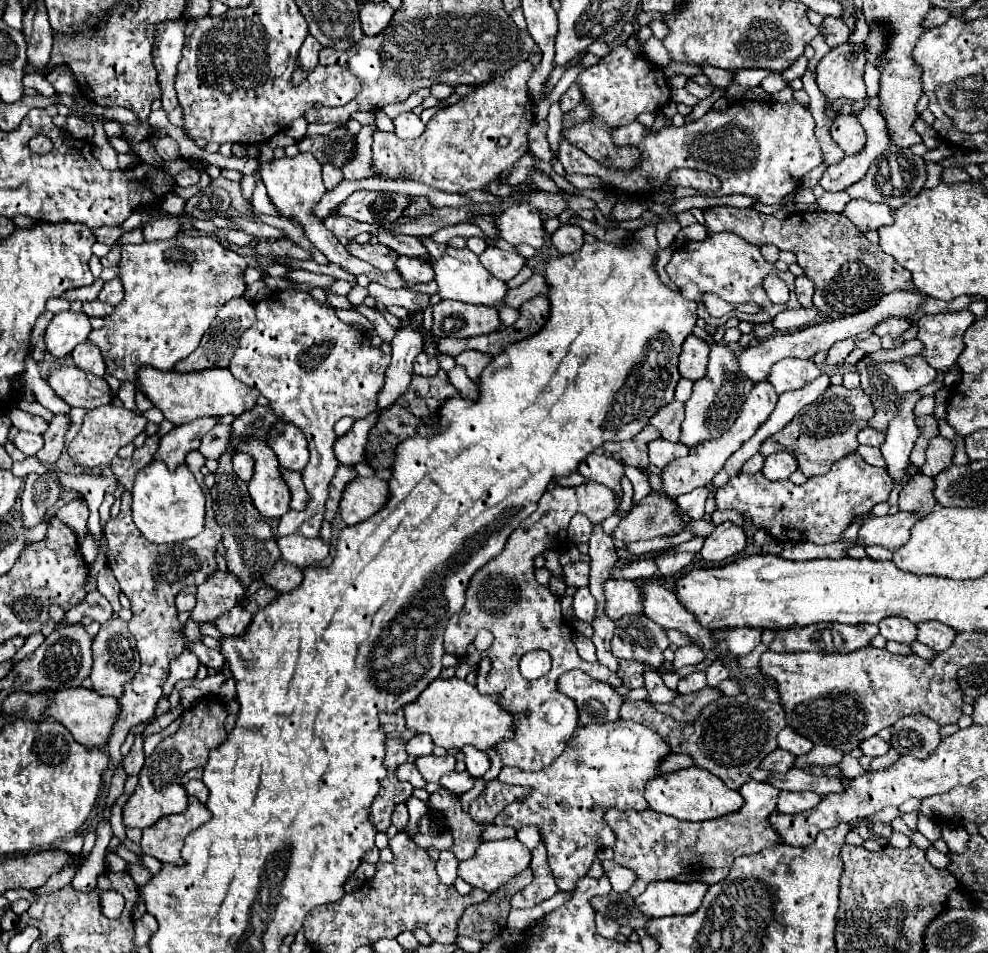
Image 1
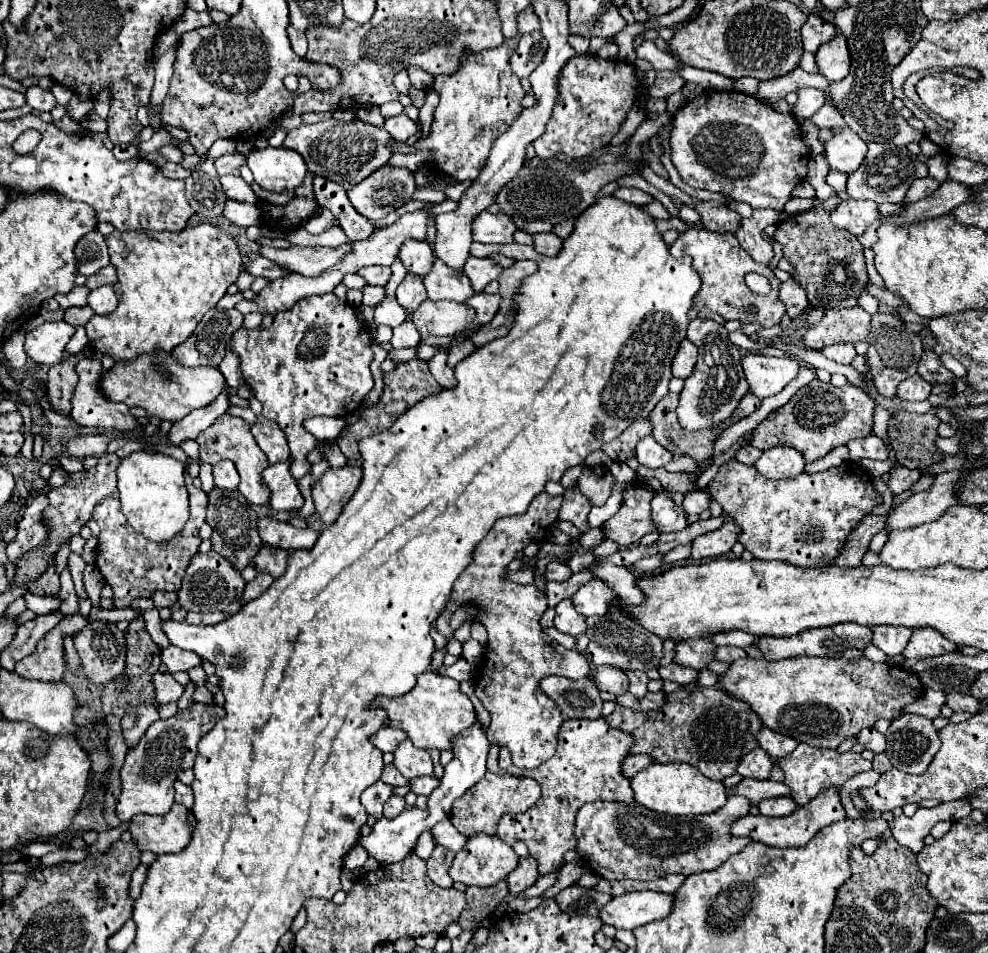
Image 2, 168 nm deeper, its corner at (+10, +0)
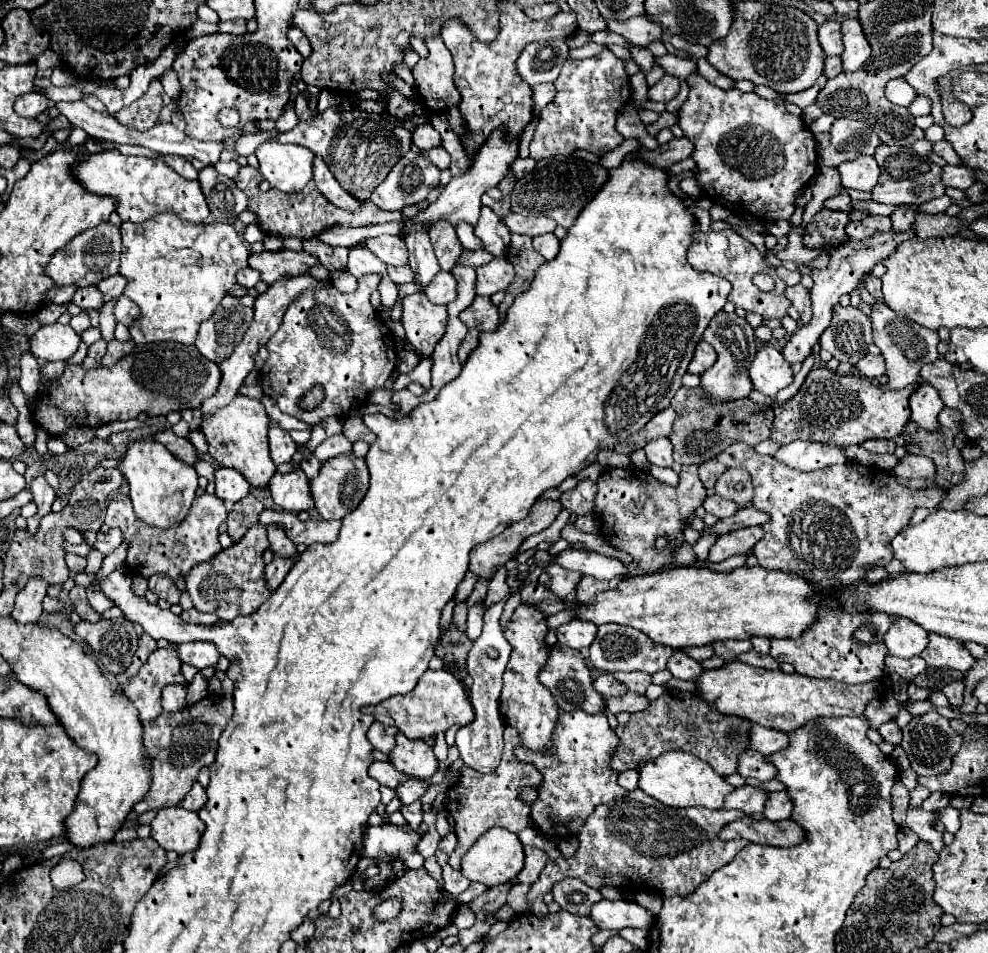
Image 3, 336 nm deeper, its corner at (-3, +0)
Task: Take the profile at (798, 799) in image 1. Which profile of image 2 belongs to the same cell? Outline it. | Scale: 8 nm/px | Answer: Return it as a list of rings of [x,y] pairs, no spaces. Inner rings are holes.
[[[779,796],[779,798],[767,798],[767,800],[761,800],[759,804],[757,804],[757,808],[759,808],[759,812],[763,814],[763,816],[787,816],[787,814],[791,814],[791,812],[795,812],[797,810],[797,804],[789,798],[789,796]]]

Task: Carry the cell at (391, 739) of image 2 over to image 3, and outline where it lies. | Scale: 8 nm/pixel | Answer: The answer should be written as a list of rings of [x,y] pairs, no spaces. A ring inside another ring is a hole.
[[[374,722],[370,726],[370,730],[368,730],[368,740],[380,752],[390,754],[394,750],[394,746],[396,746],[396,734],[398,734],[398,730],[394,730],[390,726],[384,726],[382,722]]]

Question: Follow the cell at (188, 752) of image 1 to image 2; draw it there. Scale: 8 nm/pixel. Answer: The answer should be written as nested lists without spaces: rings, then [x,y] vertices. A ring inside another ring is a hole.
[[[197,704],[179,710],[169,720],[155,720],[133,748],[127,750],[125,764],[121,768],[121,796],[117,798],[117,816],[121,822],[129,822],[135,814],[167,814],[173,806],[173,782],[177,774],[193,768],[197,742],[221,720],[225,710],[215,704]]]

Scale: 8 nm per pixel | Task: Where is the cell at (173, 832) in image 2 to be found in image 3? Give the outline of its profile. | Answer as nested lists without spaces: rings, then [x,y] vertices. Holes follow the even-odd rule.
[[[168,806],[158,810],[150,824],[152,838],[164,848],[176,854],[186,854],[198,848],[202,832],[206,830],[198,812],[190,812],[182,806]]]

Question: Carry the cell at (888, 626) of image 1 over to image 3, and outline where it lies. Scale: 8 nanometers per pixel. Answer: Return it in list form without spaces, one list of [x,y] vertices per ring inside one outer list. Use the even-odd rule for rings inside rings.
[[[898,618],[892,622],[884,642],[888,646],[888,654],[898,658],[912,658],[928,646],[928,632],[908,618]]]

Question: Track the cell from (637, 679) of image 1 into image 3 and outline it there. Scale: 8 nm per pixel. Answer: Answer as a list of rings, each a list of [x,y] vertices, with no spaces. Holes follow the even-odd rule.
[[[602,672],[596,680],[594,680],[594,688],[604,696],[604,698],[610,698],[610,696],[622,696],[628,692],[626,684],[618,682],[610,672]]]

